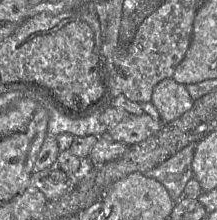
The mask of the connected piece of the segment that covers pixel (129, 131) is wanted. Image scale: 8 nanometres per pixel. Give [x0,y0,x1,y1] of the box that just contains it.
[107,113,163,145]

